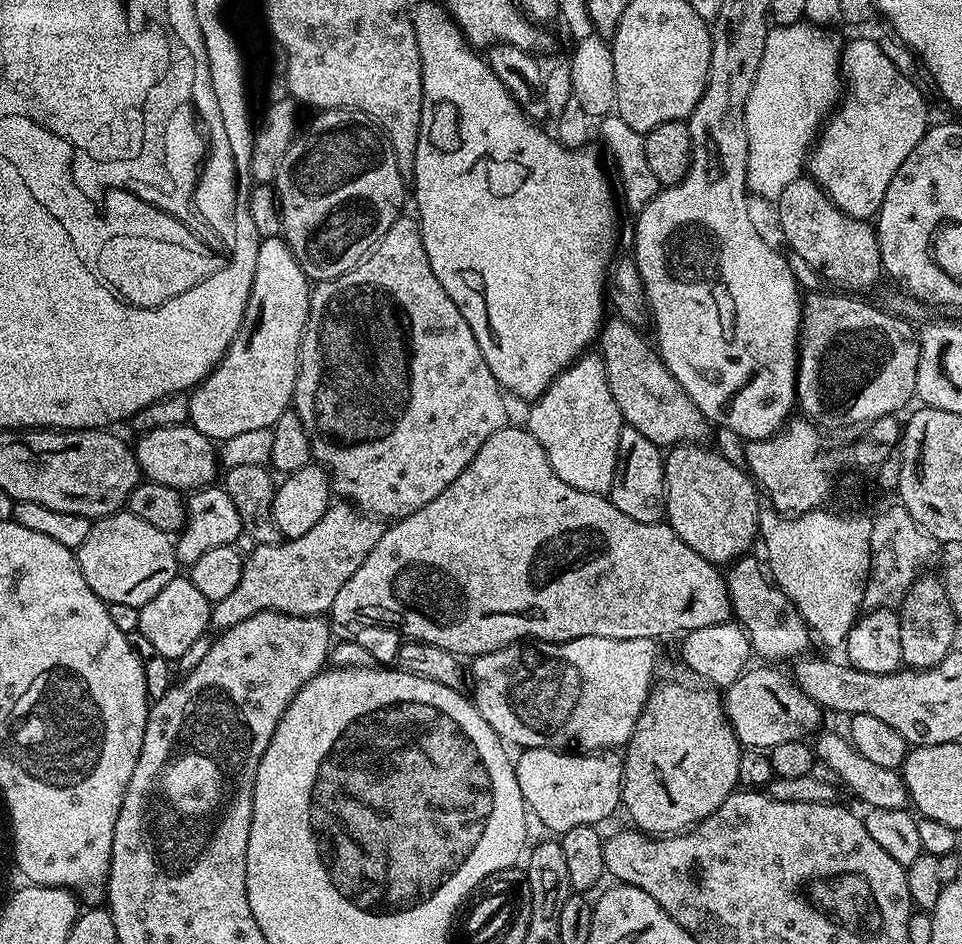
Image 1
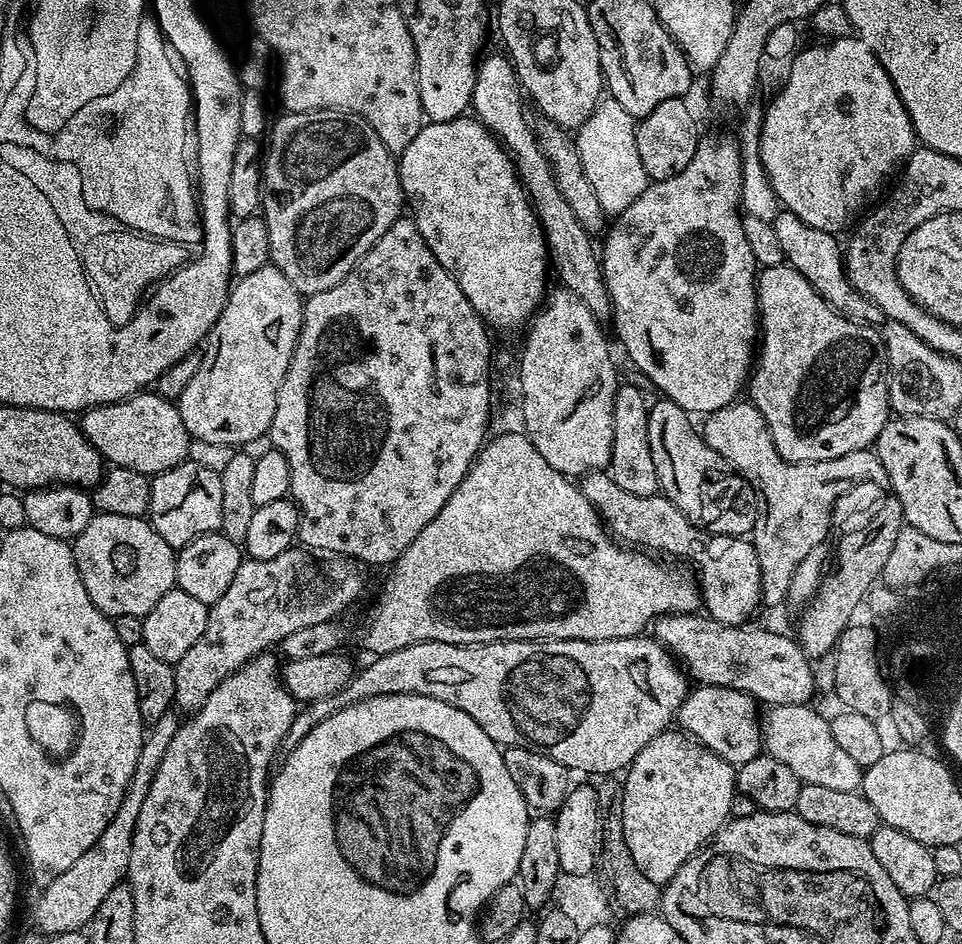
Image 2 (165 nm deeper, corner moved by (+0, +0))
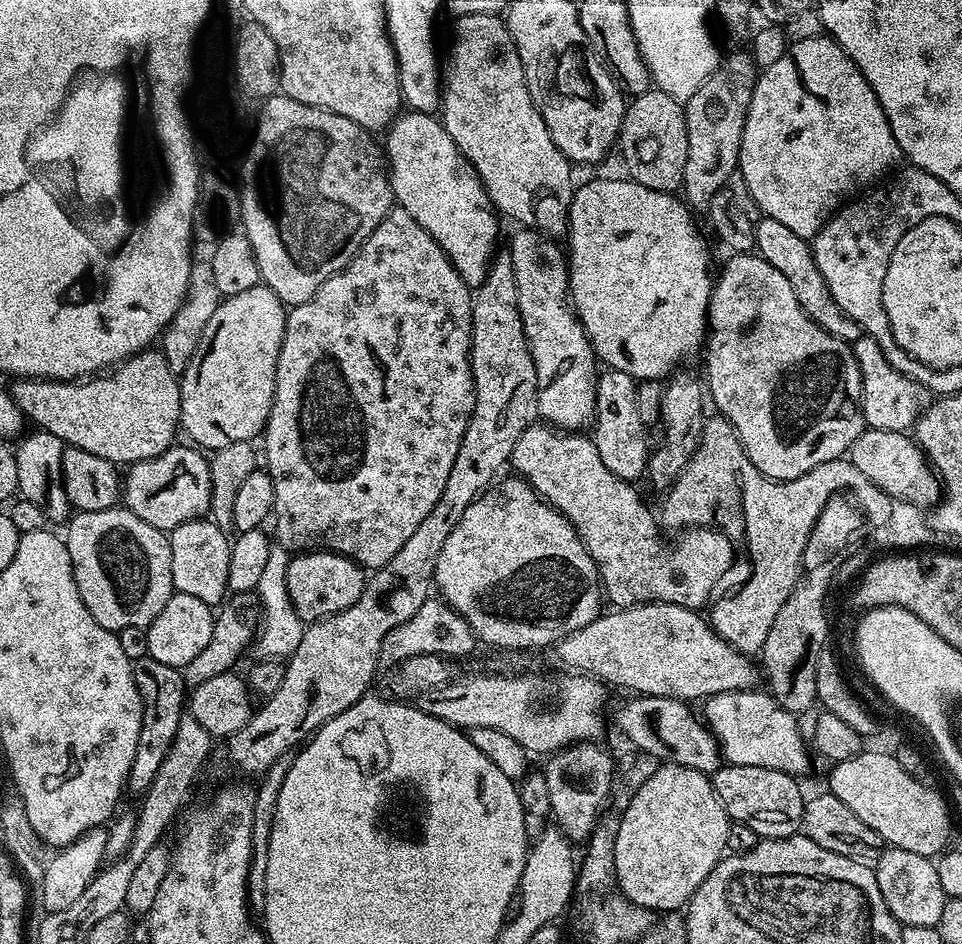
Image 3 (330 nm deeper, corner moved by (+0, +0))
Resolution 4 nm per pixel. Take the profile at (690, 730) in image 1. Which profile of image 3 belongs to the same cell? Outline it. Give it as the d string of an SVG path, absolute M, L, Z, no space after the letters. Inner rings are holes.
M661 763L657 772L651 774L631 798L618 826L617 841L614 842L614 870L620 895L650 909L653 914L683 909L694 890L706 882L706 874L710 874L725 855L729 823L728 811L722 806L709 773Z

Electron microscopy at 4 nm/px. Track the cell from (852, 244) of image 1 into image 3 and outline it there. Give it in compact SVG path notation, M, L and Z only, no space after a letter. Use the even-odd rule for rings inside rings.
M768 216L755 221L755 234L755 251L766 262L770 262L774 270L779 270L786 277L786 282L790 282L790 290L794 290L794 298L798 298L802 310L815 324L834 334L834 338L849 342L854 342L862 335L858 322L854 322L854 318L850 318L850 314L846 314L842 306L834 302L830 288L826 286L826 280L822 278L822 272L814 262L812 246L807 239L799 237L789 227Z

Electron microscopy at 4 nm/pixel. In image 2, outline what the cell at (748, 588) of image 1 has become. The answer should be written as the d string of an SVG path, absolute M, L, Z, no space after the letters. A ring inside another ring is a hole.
M607 471L589 472L578 484L580 493L596 508L607 531L617 541L628 546L639 546L652 554L669 552L681 556L698 573L702 608L712 619L729 624L744 626L749 623L752 611L761 607L762 570L758 562L756 547L748 536L707 537L702 528L696 528L663 494L639 496L622 490L608 475Z

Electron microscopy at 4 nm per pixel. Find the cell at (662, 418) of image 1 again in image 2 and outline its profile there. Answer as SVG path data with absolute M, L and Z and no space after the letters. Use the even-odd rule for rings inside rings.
M507 55L490 56L479 63L472 91L471 111L508 149L520 181L540 219L540 229L544 231L544 240L548 243L555 275L556 272L560 275L559 283L567 292L574 294L574 298L586 302L586 310L590 310L596 320L611 321L612 299L604 281L601 253L597 247L595 250L592 246L593 239L589 232L582 226L582 222L578 222L578 218L574 218L574 210L570 210L566 198L562 198L562 190L558 190L550 162L546 154L542 154L536 135L532 133L530 119L524 113L523 99L525 97L522 95L520 79L517 78L515 67Z

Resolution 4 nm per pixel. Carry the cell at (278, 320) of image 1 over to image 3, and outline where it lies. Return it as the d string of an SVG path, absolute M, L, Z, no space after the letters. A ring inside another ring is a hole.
M257 286L243 294L221 299L218 310L206 322L202 342L194 350L194 358L179 377L180 428L193 439L194 445L204 450L215 450L234 442L255 441L263 433L272 409L276 385L276 363L284 337L285 305L267 288Z

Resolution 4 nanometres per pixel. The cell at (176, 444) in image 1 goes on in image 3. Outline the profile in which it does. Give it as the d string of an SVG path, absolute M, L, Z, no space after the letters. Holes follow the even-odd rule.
M159 350L138 352L135 356L129 356L127 360L115 365L107 374L97 374L91 378L81 379L79 382L74 380L33 380L31 378L20 378L13 384L16 385L11 385L10 388L12 399L16 401L16 405L24 412L25 417L31 423L32 420L36 423L33 425L37 429L54 434L54 438L58 438L66 446L90 450L90 454L98 454L98 458L106 458L111 464L131 466L137 464L139 460L154 458L158 454L165 452L167 448L173 447L174 441L177 439L178 429L180 428L180 381L177 373L170 370L163 352Z

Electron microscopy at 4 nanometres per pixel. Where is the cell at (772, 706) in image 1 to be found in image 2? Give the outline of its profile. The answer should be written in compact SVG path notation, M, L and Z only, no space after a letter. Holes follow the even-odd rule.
M700 684L689 691L678 713L678 724L688 735L705 744L727 764L739 766L762 752L762 720L756 717L757 701L742 690Z

